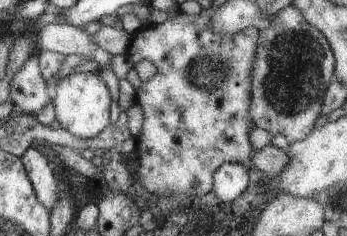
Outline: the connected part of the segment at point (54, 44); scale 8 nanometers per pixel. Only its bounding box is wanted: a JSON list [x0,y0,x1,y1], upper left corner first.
[36,24,112,67]

